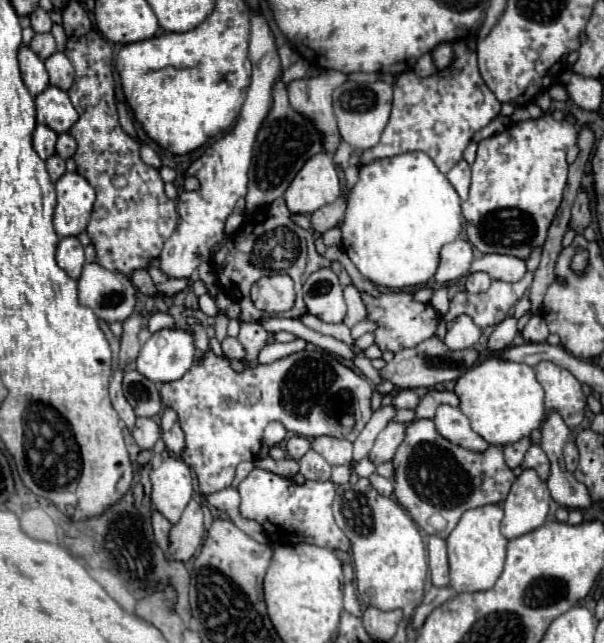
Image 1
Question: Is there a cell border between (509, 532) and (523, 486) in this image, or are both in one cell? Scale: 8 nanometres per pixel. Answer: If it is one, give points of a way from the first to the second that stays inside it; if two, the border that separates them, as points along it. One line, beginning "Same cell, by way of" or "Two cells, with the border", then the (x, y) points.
Same cell, by way of (526, 508)

